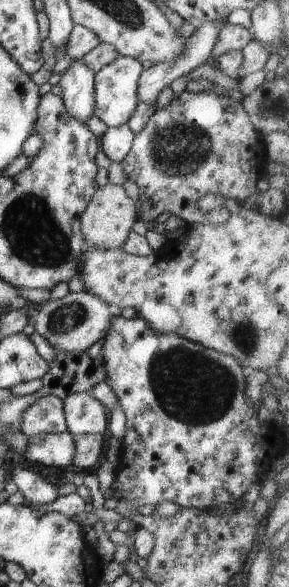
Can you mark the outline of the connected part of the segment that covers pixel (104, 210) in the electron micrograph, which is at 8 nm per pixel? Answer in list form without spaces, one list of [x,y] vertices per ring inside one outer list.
[[[112,183],[98,187],[96,194],[88,204],[86,210],[81,215],[80,225],[84,242],[88,248],[98,248],[98,250],[111,250],[123,248],[130,232],[137,222],[137,209],[134,201],[127,195],[123,186]]]

